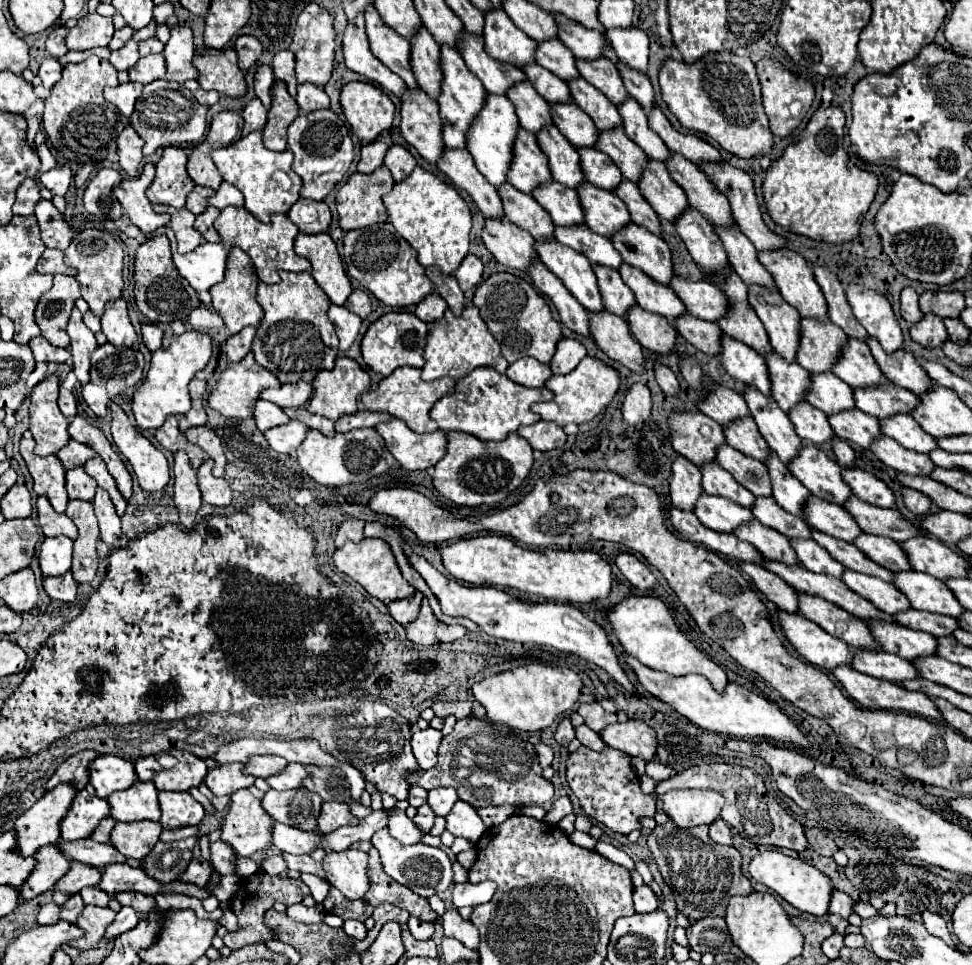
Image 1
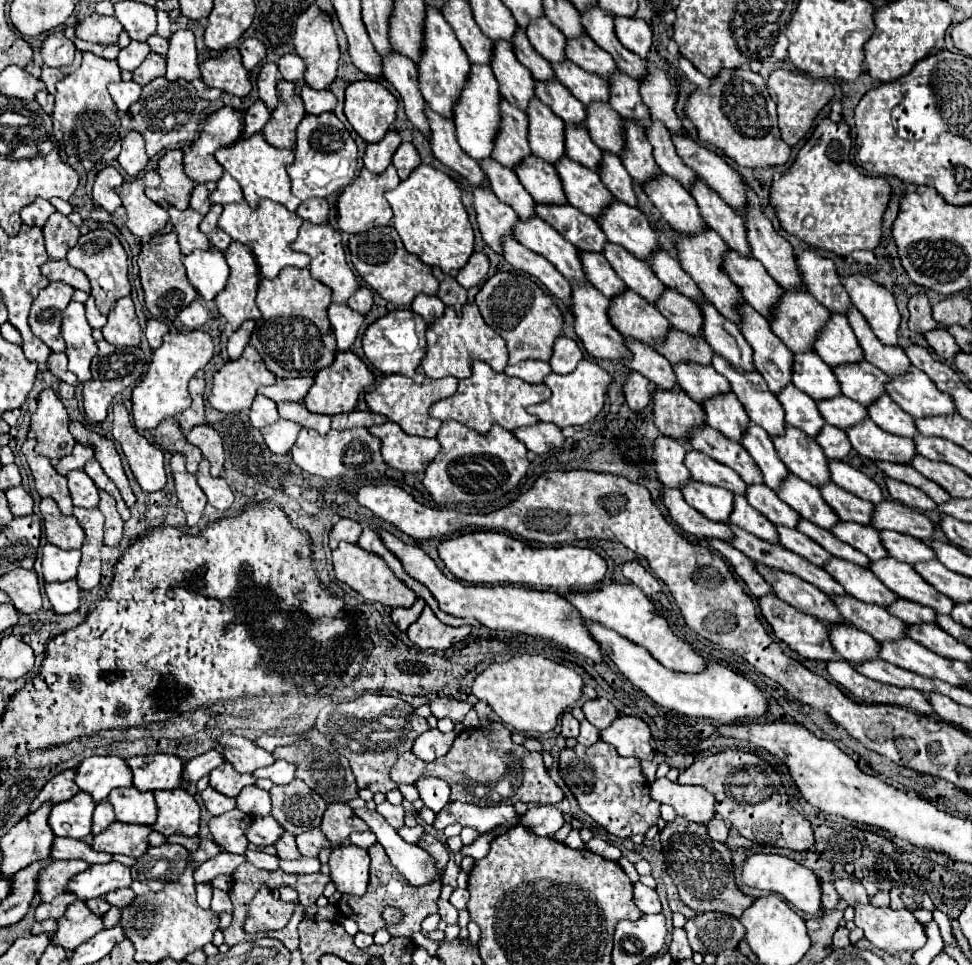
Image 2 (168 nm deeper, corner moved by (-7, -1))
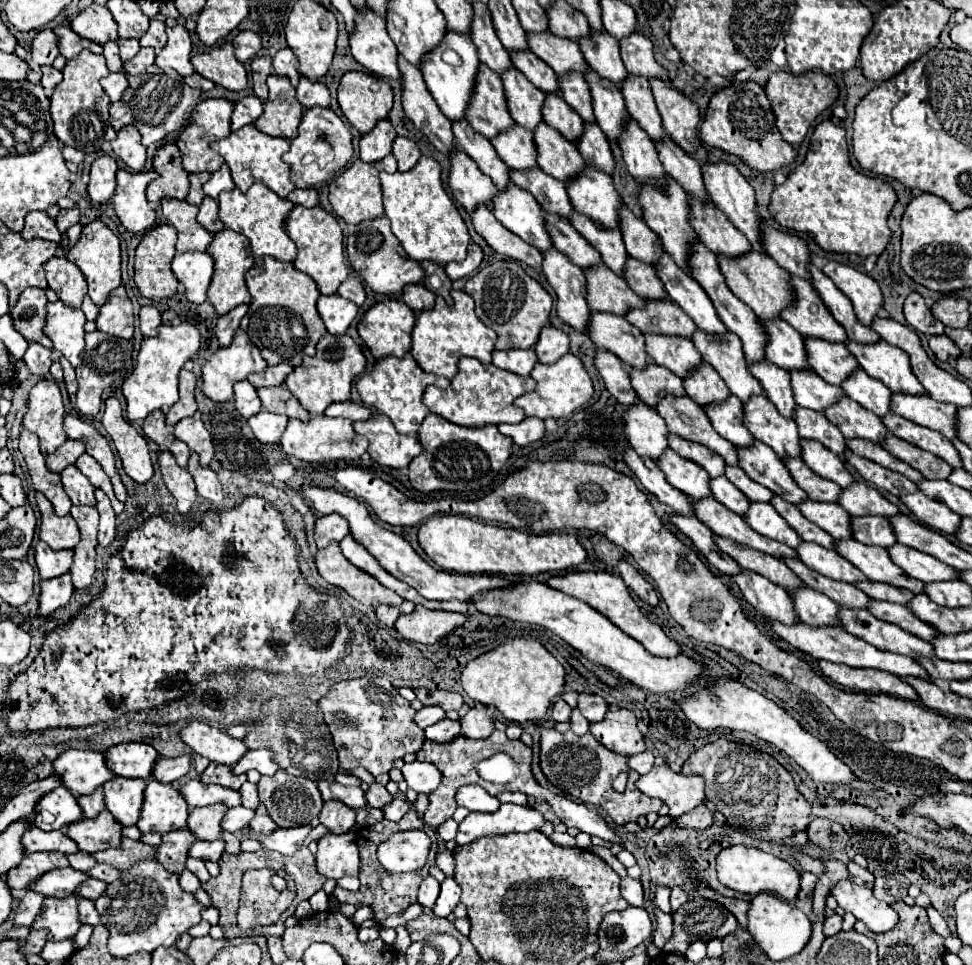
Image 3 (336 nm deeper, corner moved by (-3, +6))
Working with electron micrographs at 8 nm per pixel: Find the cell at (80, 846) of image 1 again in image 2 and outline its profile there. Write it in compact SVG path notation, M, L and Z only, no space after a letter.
M57 838L53 842L53 848L51 848L51 856L55 860L73 860L73 858L79 858L79 860L85 860L89 864L107 864L113 860L111 854L103 854L99 850L93 850L89 846L89 842L83 842L83 840L71 840L71 838Z

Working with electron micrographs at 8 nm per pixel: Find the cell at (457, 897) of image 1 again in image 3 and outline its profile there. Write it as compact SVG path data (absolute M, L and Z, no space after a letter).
M445 879L441 883L441 893L433 905L433 913L437 917L445 917L449 913L453 913L455 905L459 903L459 897L461 897L461 889L459 885L453 881L453 879Z

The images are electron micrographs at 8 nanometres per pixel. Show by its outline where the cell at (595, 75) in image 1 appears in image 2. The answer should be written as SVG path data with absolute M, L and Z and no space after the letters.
M589 36L567 40L565 52L571 62L575 62L577 66L581 66L591 74L605 76L605 80L609 80L613 72L617 72L615 60L607 52L603 52Z

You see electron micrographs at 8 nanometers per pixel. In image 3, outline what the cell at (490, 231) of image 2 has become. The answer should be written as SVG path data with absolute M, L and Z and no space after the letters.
M461 149L451 151L449 161L449 189L453 197L465 207L465 211L475 211L479 203L489 205L489 201L497 193L497 187L487 175L483 175L475 161L471 161L471 157L467 157L467 153L463 153Z

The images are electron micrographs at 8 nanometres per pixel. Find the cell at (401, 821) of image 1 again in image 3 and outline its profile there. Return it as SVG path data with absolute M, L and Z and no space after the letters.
M373 783L369 785L369 789L365 791L365 797L367 797L367 805L369 807L383 807L387 803L391 803L391 793L385 789L385 785L379 785L379 783Z

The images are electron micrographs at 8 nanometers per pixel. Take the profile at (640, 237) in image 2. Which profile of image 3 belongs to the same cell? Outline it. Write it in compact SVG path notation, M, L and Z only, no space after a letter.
M587 165L583 175L579 173L579 177L567 185L567 195L575 211L587 215L601 227L619 227L617 211L621 207L621 197L613 187L611 175Z

